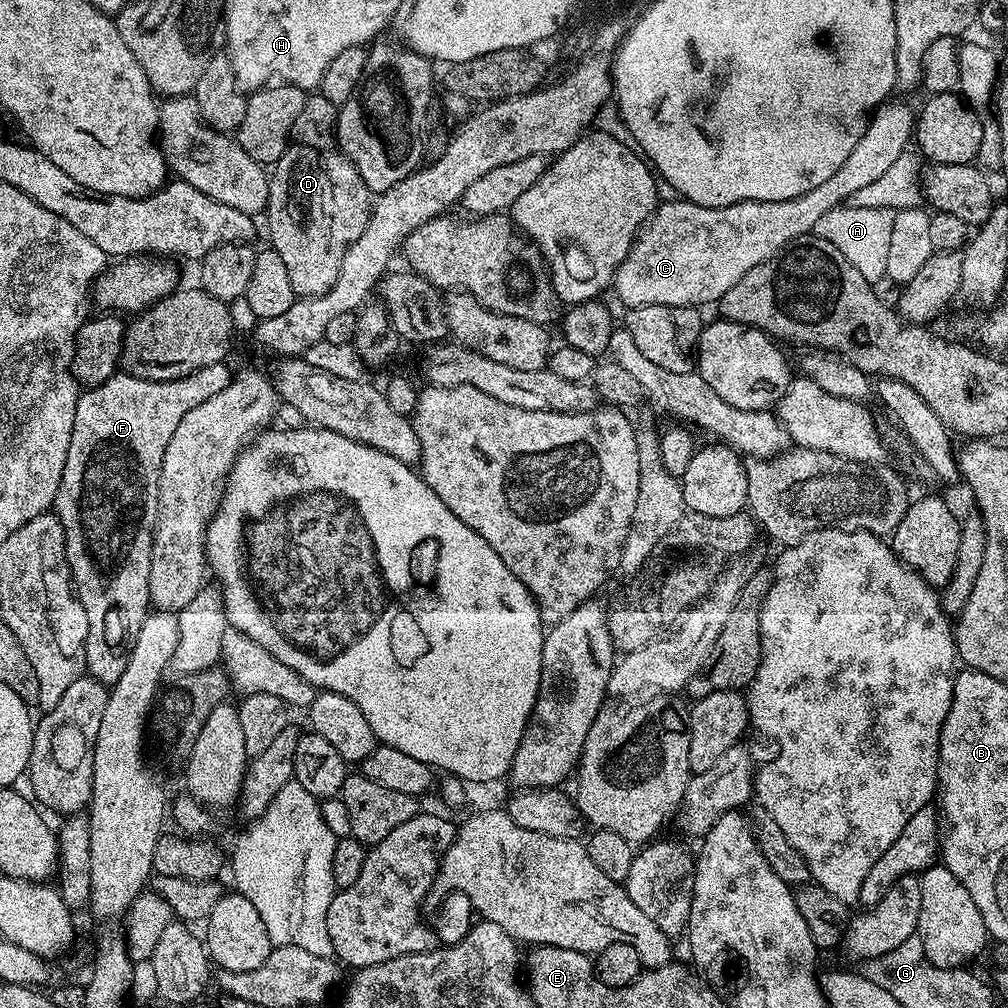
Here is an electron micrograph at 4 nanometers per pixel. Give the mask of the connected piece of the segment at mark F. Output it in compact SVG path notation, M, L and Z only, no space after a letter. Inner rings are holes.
M227 363L206 366L197 372L183 376L181 380L143 380L137 376L117 374L110 377L104 384L97 384L81 391L80 401L74 410L74 430L70 434L70 450L66 450L66 470L62 470L62 482L58 486L58 494L54 505L54 514L62 522L62 530L66 534L66 558L72 571L72 583L76 596L82 602L82 610L86 610L88 633L84 643L84 667L87 675L101 680L106 686L111 686L122 678L126 664L132 653L134 642L138 638L138 630L142 630L142 622L150 615L150 558L152 557L152 535L156 529L158 514L158 482L162 478L162 458L166 454L166 446L170 446L170 438L174 438L174 430L178 430L178 422L186 418L194 406L206 402L214 394L226 390L230 386L234 372L228 369Z

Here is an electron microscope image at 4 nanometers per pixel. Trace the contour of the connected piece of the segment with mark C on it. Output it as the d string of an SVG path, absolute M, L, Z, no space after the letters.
M885 102L872 113L868 122L866 134L858 138L858 146L850 153L850 158L842 162L838 174L826 178L822 186L810 190L793 200L747 200L741 204L731 204L721 208L707 208L701 204L695 204L683 198L671 198L659 205L655 213L648 220L647 224L640 229L640 234L632 244L630 254L625 258L622 266L616 271L614 289L616 296L628 308L637 308L647 304L661 304L662 306L705 306L704 304L715 305L746 274L746 270L754 270L767 260L775 260L776 256L785 246L794 240L800 240L803 236L813 231L815 223L822 214L828 210L851 201L862 186L882 178L886 170L894 164L902 153L909 147L914 136L917 113L912 112L908 104L900 102Z

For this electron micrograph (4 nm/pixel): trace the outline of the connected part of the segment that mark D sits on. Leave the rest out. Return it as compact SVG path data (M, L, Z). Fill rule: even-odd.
M293 143L282 154L282 158L277 160L270 172L268 182L268 206L266 209L266 217L268 216L268 232L272 235L270 246L278 254L278 258L282 258L282 262L286 265L287 272L290 273L290 286L294 286L297 297L321 296L326 294L326 290L330 290L334 286L334 282L338 282L338 274L342 270L342 262L346 258L346 252L350 250L350 246L360 235L362 230L366 230L368 225L368 215L372 212L374 203L373 193L368 191L366 182L362 182L362 174L358 174L358 170L353 164L346 159L343 152L339 150L314 150L305 144Z

